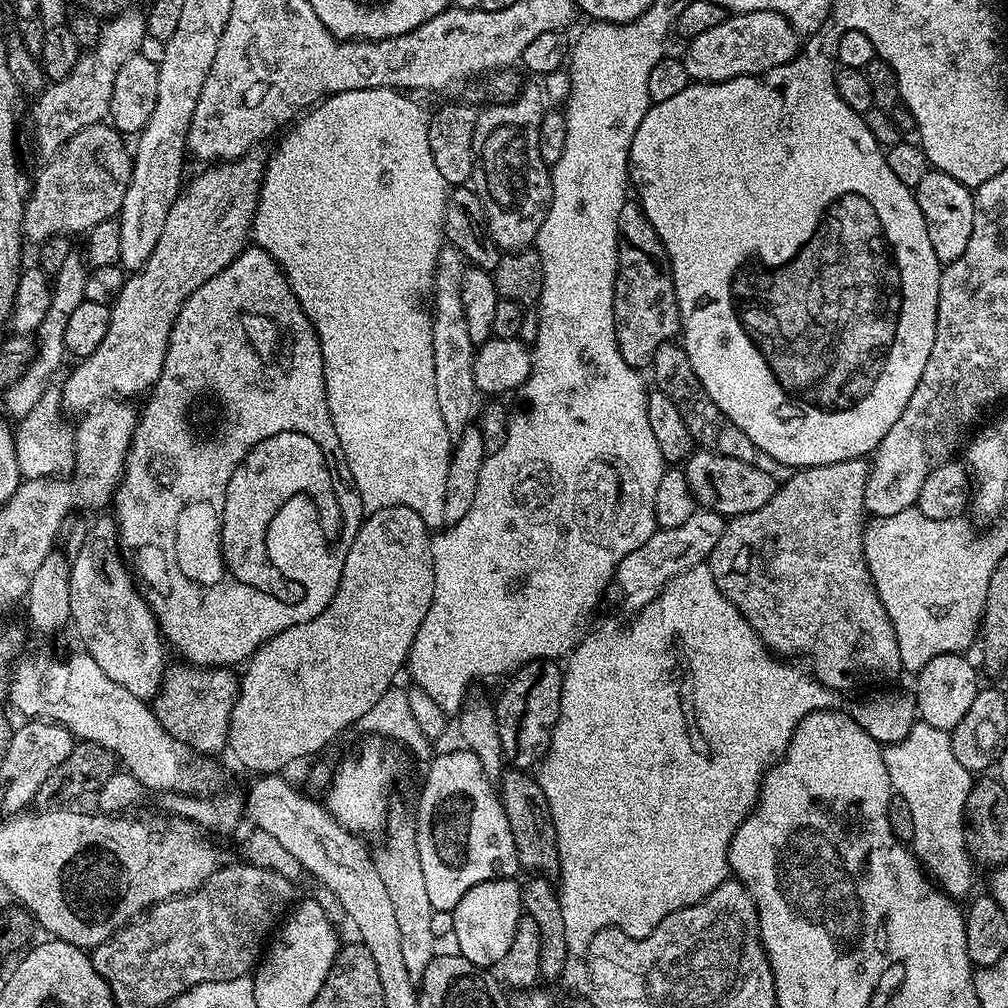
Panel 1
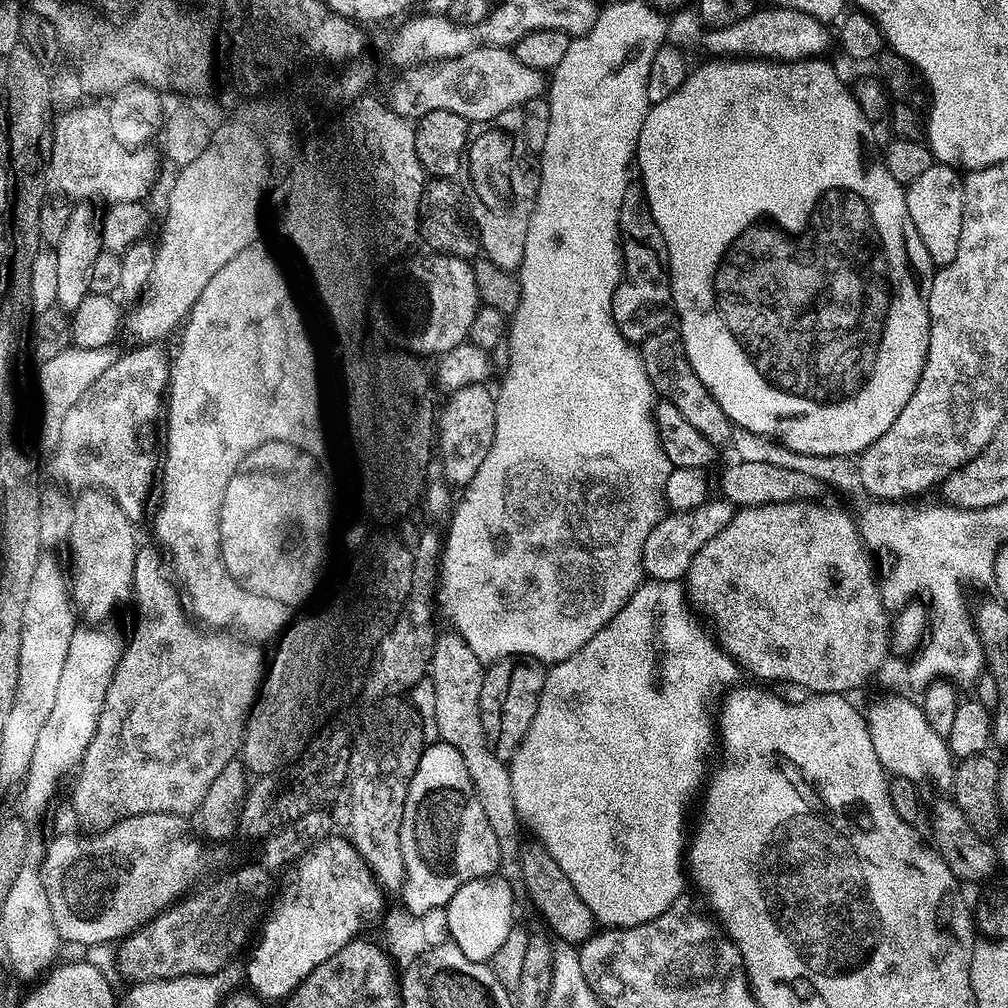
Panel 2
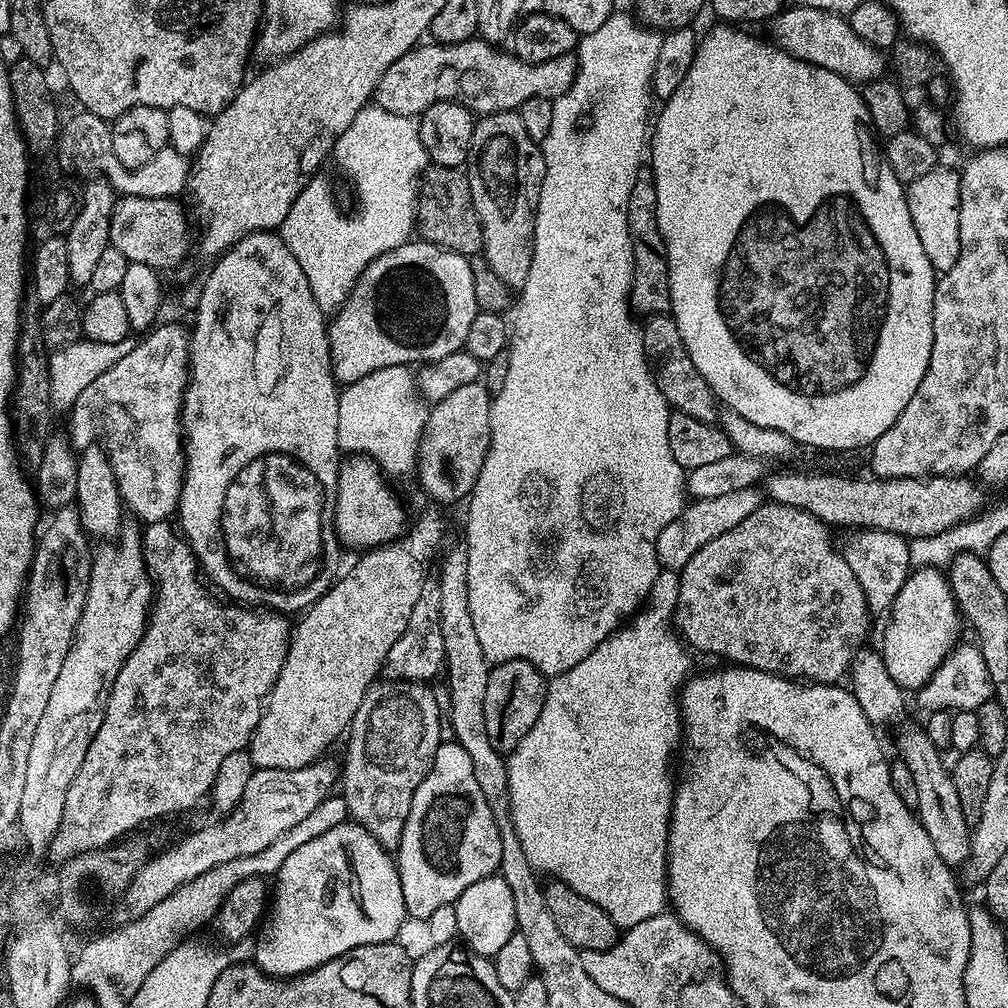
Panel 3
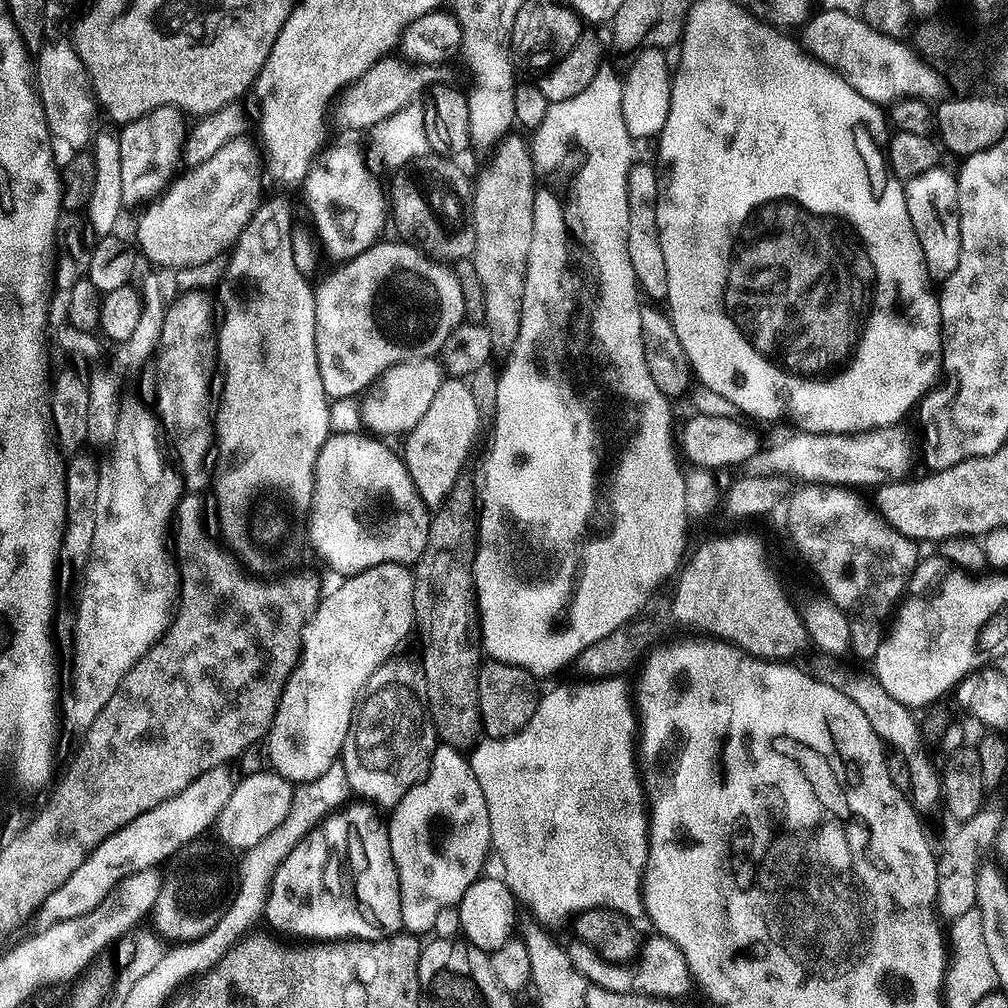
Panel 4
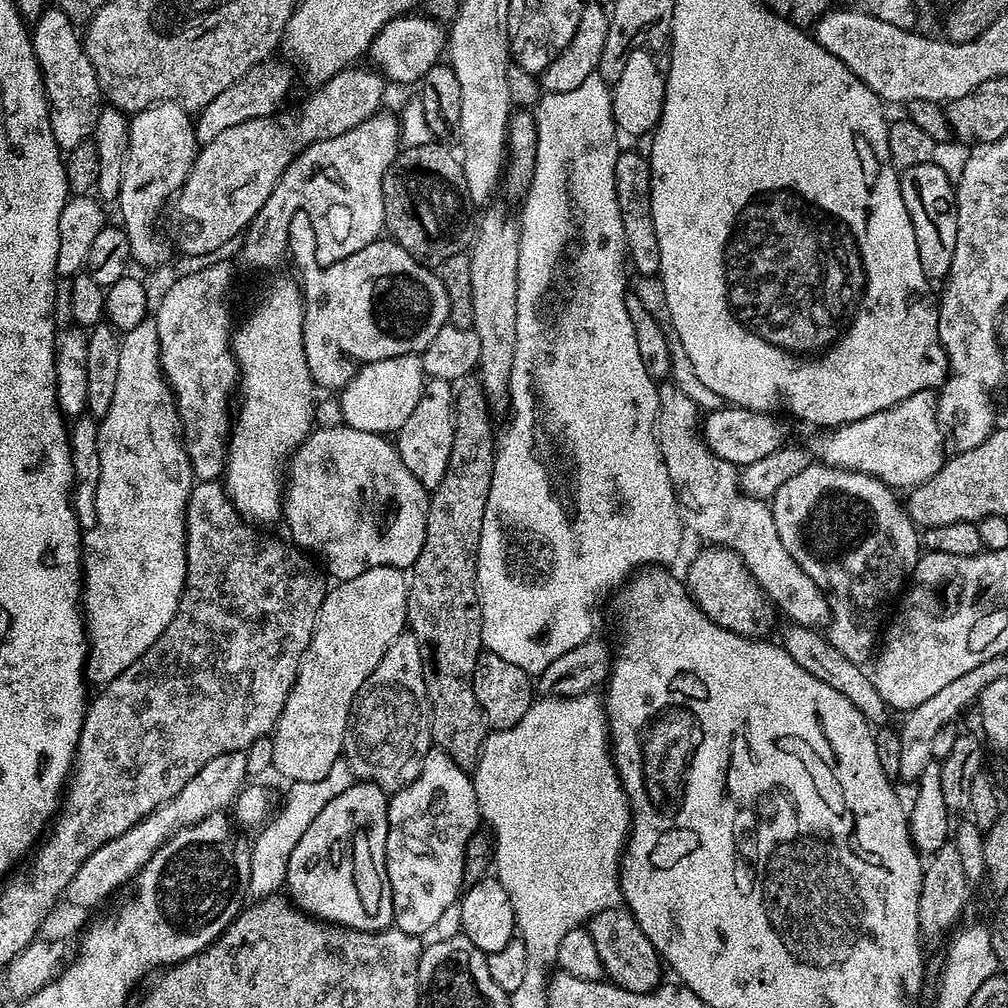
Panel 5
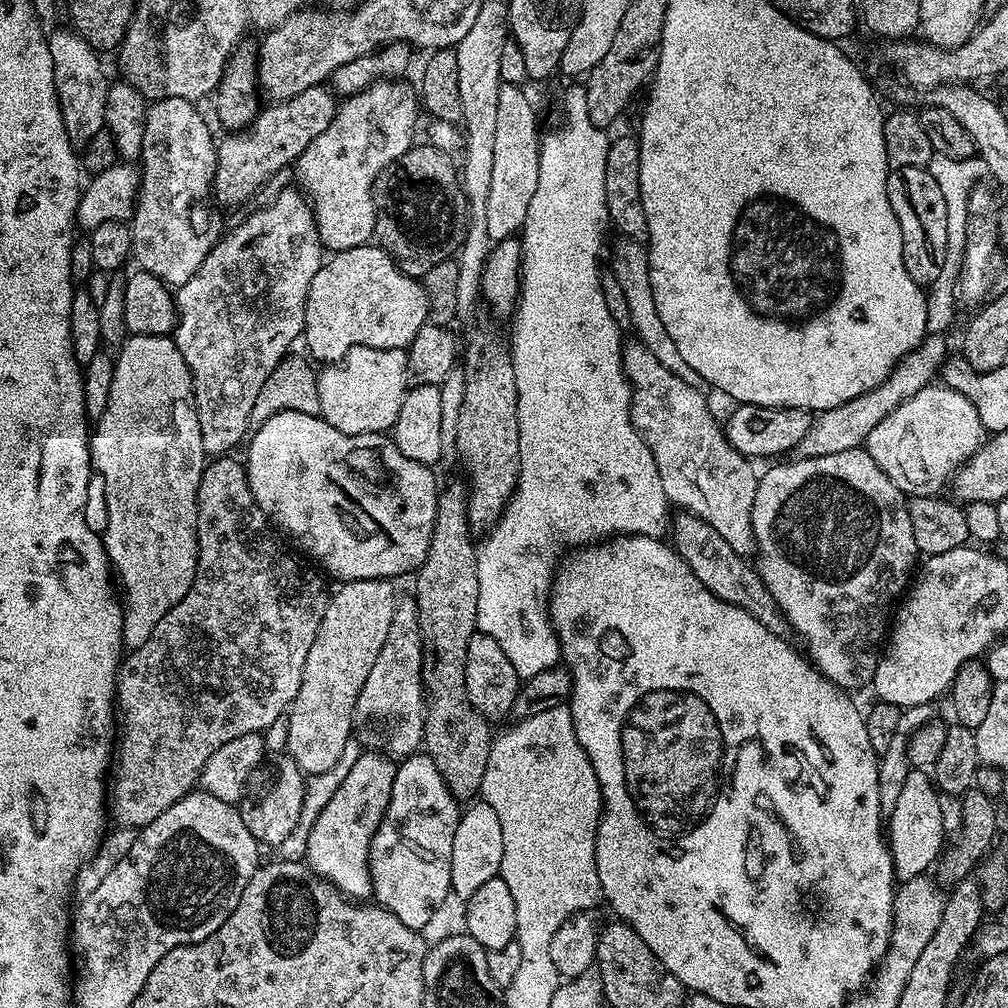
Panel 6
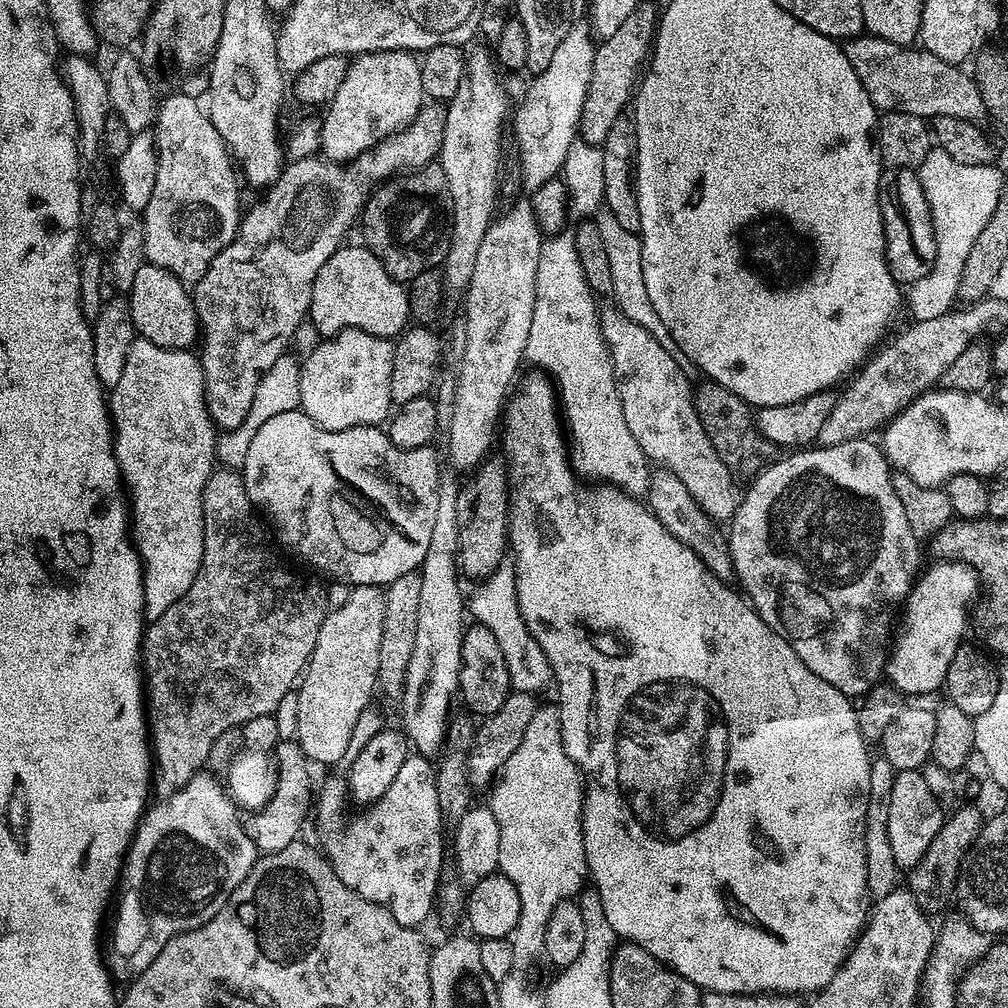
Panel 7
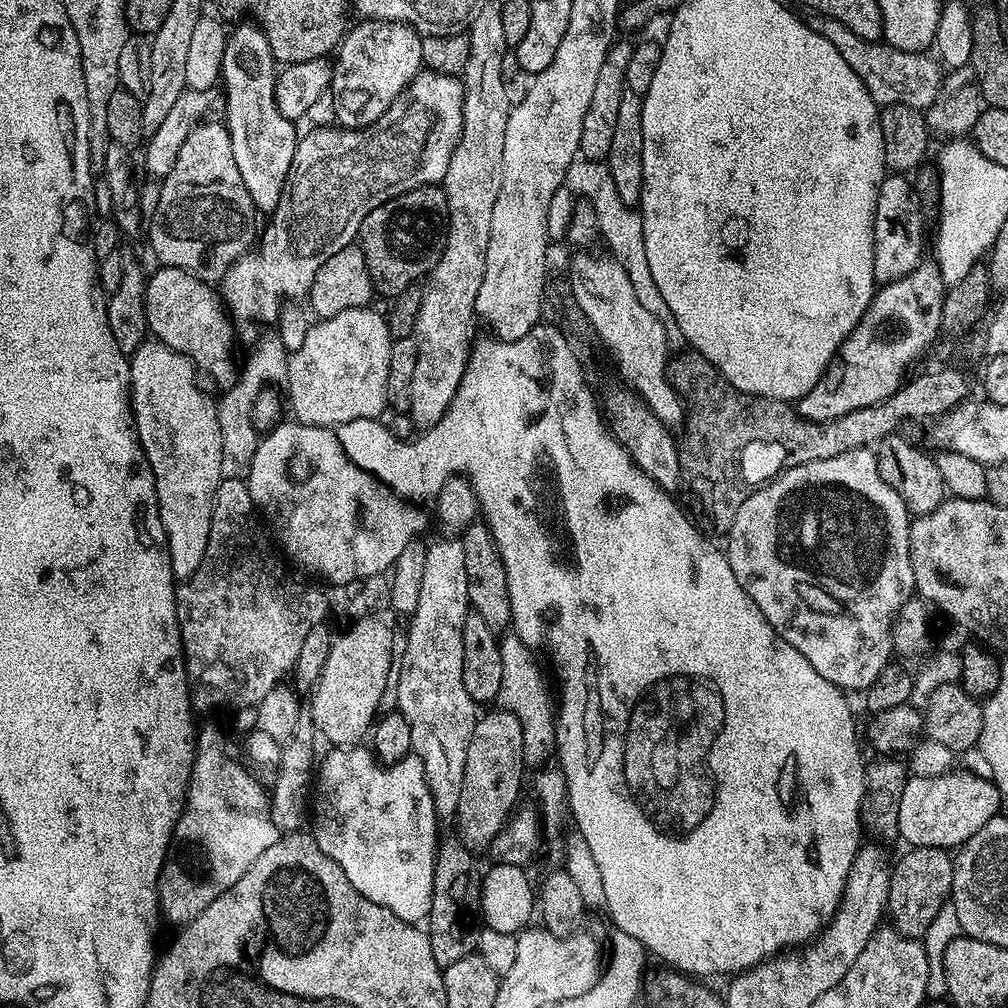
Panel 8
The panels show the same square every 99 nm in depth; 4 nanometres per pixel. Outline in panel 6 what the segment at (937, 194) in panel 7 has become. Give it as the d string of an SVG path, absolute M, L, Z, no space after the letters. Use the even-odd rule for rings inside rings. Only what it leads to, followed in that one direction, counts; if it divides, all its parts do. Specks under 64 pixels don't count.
M933 155L932 160L927 167L928 173L934 178L934 182L938 182L938 190L942 190L942 198L946 200L946 234L948 235L948 253L946 254L946 262L944 268L940 271L940 277L935 284L931 285L928 297L928 332L932 334L947 333L947 328L952 324L954 316L954 302L958 296L957 289L954 285L957 283L960 275L960 264L964 261L964 247L968 241L968 221L970 219L970 211L968 207L972 204L972 191L976 188L976 183L980 179L988 176L988 167L986 162L979 158L970 160L955 160L954 158L946 158L945 156Z

